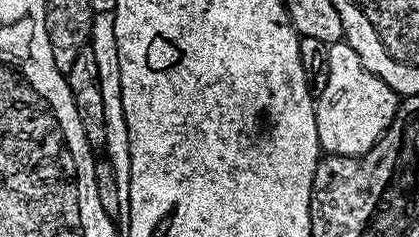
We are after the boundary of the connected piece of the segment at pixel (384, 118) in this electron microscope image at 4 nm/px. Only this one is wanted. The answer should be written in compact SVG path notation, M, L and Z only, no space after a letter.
M342 40L332 43L327 56L327 88L316 95L315 109L317 112L317 131L319 144L326 155L342 154L356 158L358 154L367 153L381 138L381 133L391 124L399 105L399 96L379 76L375 76L359 60L355 48Z

